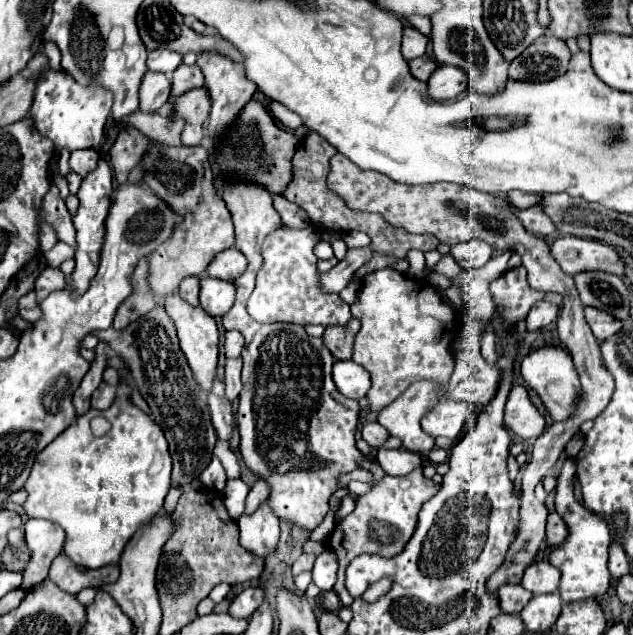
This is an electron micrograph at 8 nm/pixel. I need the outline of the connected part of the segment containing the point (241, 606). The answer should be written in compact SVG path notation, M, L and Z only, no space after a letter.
M248 586L234 598L228 612L234 618L250 618L252 612L256 610L256 606L260 606L262 600L264 600L264 590L258 588L258 586Z

